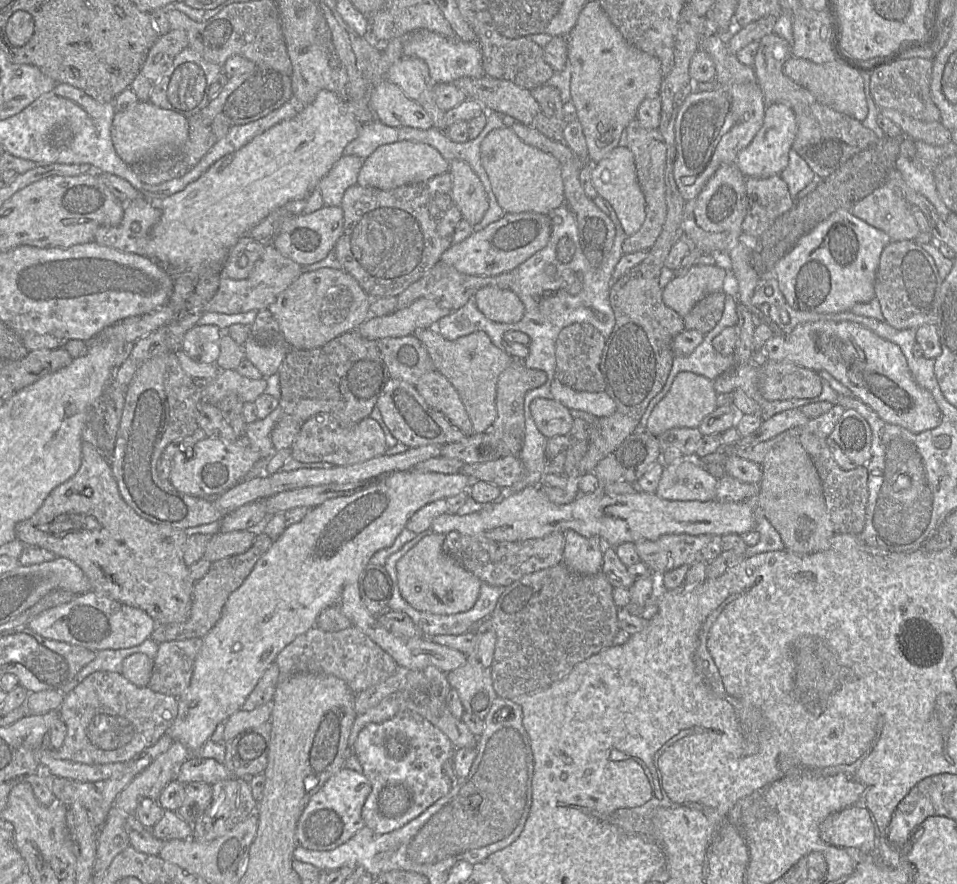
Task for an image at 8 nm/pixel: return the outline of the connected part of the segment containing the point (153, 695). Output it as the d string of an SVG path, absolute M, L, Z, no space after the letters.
M98 671L64 696L58 713L67 727L67 734L61 748L48 750L52 757L91 765L126 762L167 733L178 714L178 698L138 687L121 673Z

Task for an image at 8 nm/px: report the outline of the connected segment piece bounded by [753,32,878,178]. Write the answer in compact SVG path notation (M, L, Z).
M773 32L764 36L759 41L753 66L757 83L763 93L766 107L771 104L784 104L793 110L797 131L792 148L817 177L826 178L856 153L876 144L878 137L860 121L821 104L806 88L787 77L783 73L783 65L791 57L791 45L786 40Z

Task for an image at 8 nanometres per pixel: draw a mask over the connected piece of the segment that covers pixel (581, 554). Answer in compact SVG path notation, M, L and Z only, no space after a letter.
M567 530L564 533L562 564L581 575L602 572L603 546L606 546L602 540L597 536L584 537L574 530Z

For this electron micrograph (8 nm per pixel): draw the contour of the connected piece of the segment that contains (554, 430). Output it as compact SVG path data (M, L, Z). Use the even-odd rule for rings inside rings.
M554 399L534 400L531 414L538 430L548 439L568 435L574 425L570 410Z

